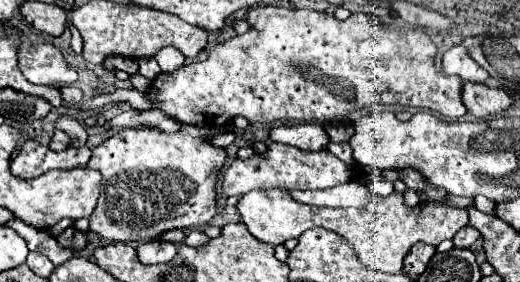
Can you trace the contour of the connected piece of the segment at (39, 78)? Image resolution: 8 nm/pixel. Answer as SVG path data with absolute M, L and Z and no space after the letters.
M23 36L23 44L19 46L19 66L21 72L25 74L25 78L33 84L53 84L53 82L75 82L77 80L77 72L67 66L63 54L51 46L51 44L31 44L25 36Z

